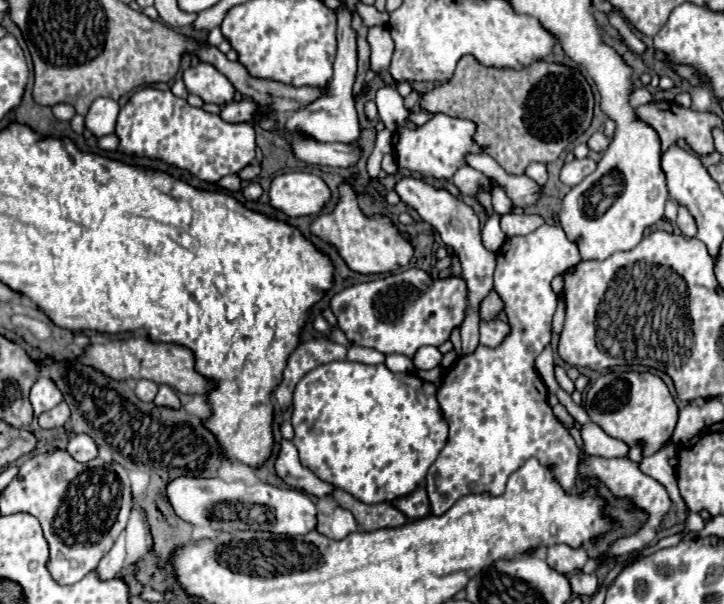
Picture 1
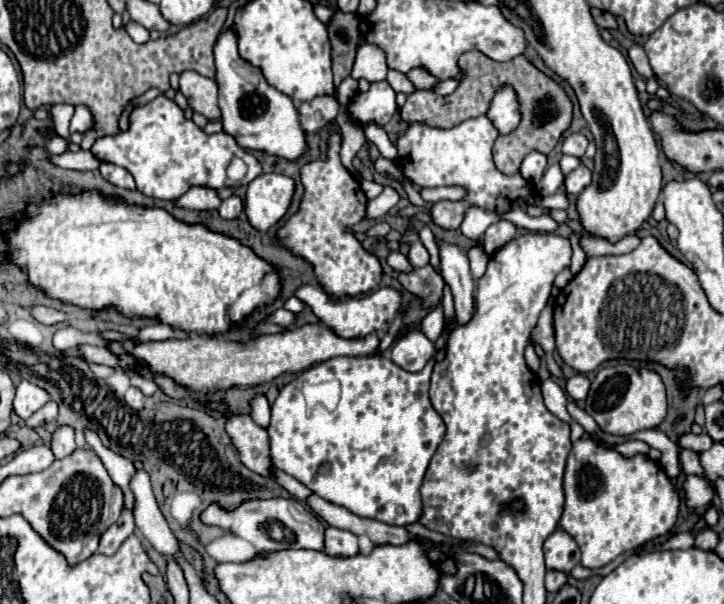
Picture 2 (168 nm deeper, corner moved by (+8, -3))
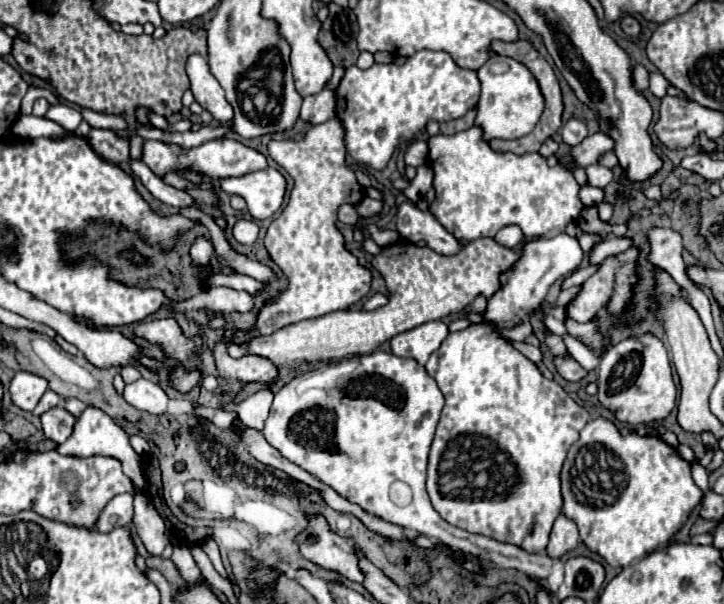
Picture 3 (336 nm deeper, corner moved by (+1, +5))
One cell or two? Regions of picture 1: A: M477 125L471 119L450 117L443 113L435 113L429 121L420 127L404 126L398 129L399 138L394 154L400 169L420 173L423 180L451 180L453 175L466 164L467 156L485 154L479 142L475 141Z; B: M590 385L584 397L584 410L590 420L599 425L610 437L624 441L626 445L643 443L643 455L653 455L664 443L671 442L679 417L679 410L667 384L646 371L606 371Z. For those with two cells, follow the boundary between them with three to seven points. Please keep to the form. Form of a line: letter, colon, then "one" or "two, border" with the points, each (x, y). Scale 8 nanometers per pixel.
A: one
B: one

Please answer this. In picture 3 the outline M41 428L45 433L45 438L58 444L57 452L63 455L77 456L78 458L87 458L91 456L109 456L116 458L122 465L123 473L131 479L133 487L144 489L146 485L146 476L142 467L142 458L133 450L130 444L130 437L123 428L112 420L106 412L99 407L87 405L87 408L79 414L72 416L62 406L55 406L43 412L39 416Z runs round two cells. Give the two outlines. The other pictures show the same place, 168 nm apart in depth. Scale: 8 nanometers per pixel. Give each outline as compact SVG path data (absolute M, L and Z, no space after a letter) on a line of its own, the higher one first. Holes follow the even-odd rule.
M62 405L43 412L39 419L45 438L57 444L63 444L73 432L76 416L72 416Z
M87 405L87 408L76 417L75 427L71 436L63 442L58 444L57 452L63 455L77 456L78 458L87 458L91 456L109 456L116 458L122 465L123 473L131 479L133 487L144 489L146 485L146 476L144 476L144 469L142 467L142 458L133 450L130 444L130 437L125 433L123 428L112 420L106 412L99 409L99 407Z

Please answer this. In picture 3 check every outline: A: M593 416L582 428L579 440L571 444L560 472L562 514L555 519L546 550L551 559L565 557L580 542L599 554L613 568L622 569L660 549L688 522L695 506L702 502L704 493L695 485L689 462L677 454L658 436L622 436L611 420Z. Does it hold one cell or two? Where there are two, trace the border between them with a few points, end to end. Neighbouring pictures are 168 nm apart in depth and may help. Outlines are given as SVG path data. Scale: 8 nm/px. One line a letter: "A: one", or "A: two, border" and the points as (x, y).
A: two, border (562, 512), (576, 525), (581, 541)

